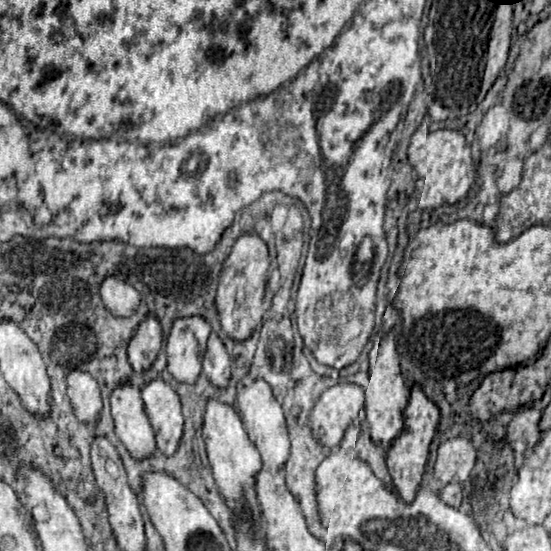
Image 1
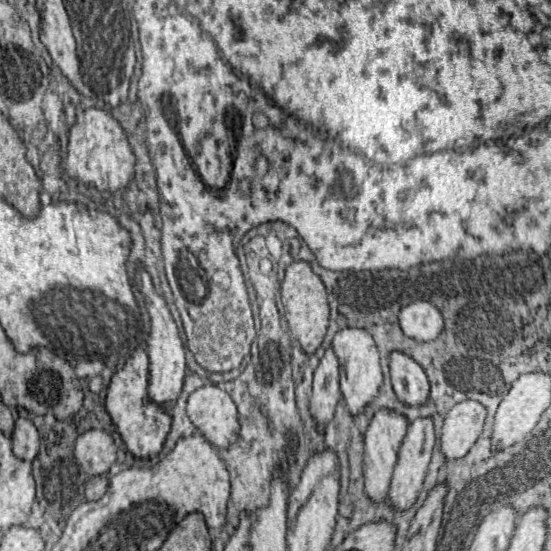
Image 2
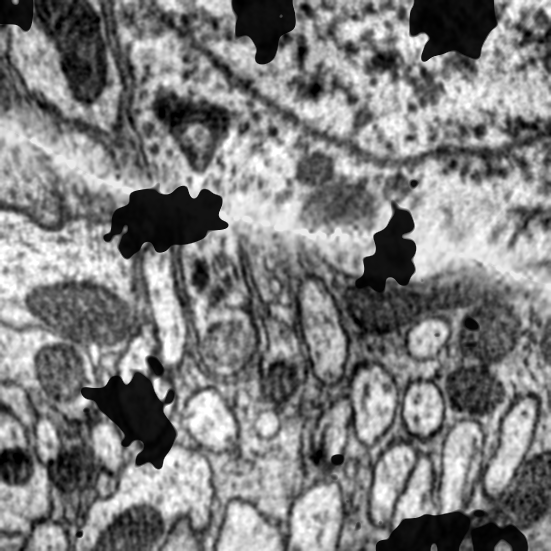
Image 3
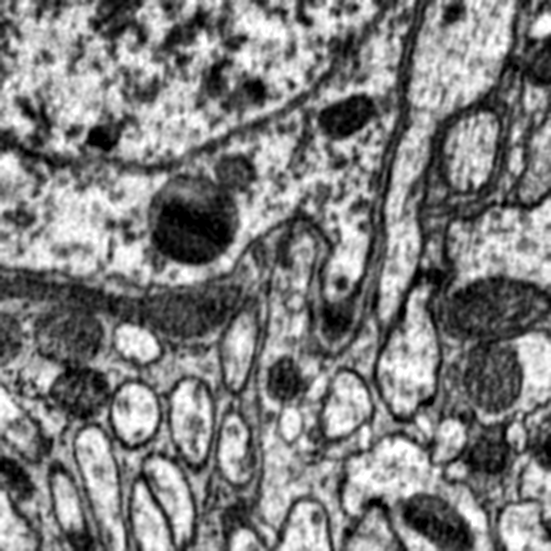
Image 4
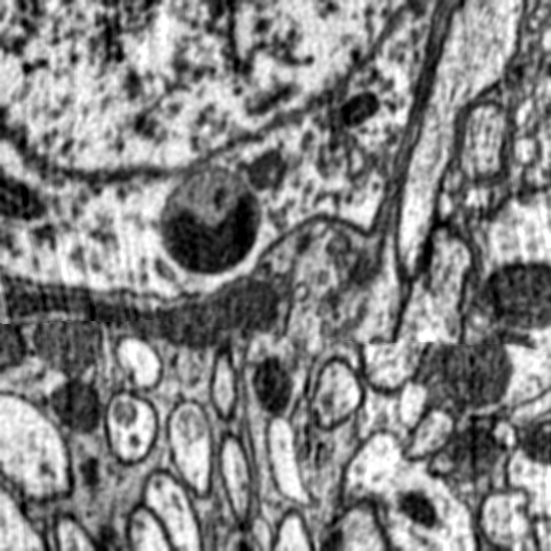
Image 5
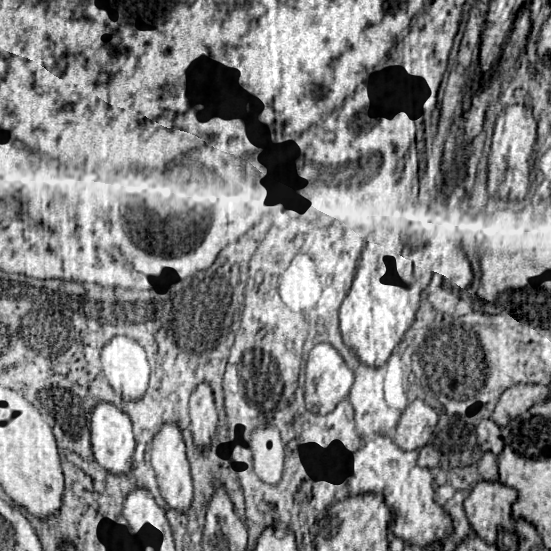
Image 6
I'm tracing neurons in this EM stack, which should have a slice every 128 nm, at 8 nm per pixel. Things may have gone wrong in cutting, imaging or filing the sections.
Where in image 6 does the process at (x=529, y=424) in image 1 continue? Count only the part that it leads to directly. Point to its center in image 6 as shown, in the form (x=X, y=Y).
(x=488, y=437)

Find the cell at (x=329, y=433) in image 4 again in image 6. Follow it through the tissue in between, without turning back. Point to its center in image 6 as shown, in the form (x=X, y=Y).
(x=327, y=380)

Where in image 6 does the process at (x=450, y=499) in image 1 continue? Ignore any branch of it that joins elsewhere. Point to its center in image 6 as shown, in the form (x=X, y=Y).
(x=428, y=458)

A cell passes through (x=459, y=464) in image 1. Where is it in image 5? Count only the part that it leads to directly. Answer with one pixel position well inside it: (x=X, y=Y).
(x=430, y=436)

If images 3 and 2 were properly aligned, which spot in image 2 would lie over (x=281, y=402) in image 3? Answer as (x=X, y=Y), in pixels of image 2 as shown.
(x=271, y=387)

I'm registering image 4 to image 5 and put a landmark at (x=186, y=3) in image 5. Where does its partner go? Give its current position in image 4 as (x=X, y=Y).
(x=165, y=8)

